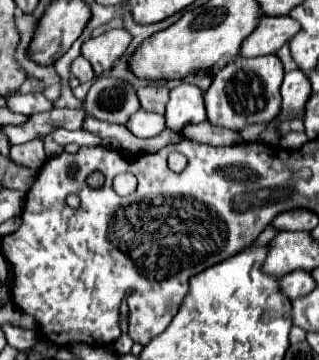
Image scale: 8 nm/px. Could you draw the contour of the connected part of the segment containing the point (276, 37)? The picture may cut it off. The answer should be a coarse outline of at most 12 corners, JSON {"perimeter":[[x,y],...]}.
{"perimeter":[[263,16],[239,56],[275,54],[299,30],[291,16]]}

